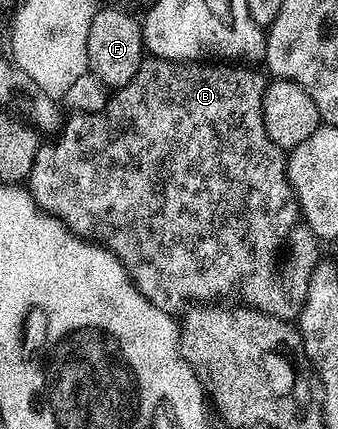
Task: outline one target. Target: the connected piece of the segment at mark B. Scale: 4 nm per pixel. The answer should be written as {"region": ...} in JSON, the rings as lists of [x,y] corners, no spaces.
{"region":[[[147,57],[126,86],[119,86],[106,99],[106,107],[100,112],[87,114],[71,113],[63,121],[61,130],[54,138],[43,141],[36,152],[28,189],[34,197],[34,205],[46,214],[56,216],[73,234],[85,238],[112,251],[124,264],[134,282],[134,287],[156,308],[177,315],[191,304],[214,304],[219,300],[235,298],[235,303],[251,306],[265,314],[287,320],[297,319],[302,312],[302,303],[310,291],[312,272],[320,261],[319,239],[308,228],[298,198],[286,175],[287,151],[281,150],[268,136],[264,128],[262,101],[268,78],[261,69],[247,68],[242,64],[203,64],[202,62],[173,62],[167,58]]]}

